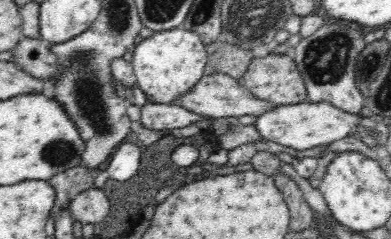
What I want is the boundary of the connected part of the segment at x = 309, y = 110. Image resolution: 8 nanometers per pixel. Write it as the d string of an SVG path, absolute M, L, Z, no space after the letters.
M299 102L295 105L274 106L255 121L256 131L267 141L293 148L309 150L321 145L330 145L354 132L360 116L348 114L326 102Z

